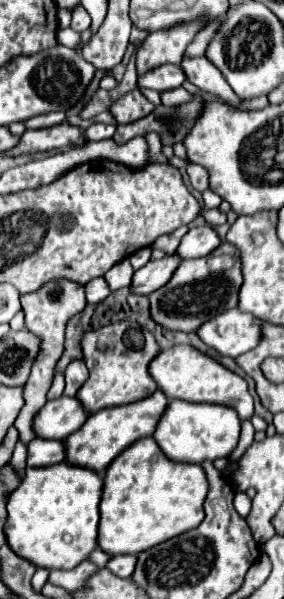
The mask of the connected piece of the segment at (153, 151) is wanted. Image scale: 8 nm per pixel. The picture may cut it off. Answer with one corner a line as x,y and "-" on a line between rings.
151,132
145,136
148,143
148,155
149,155
149,164
152,163
167,163
167,159
162,153
162,143
160,136

